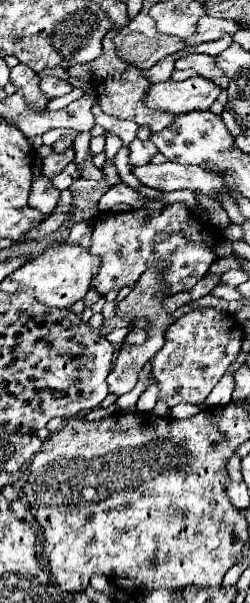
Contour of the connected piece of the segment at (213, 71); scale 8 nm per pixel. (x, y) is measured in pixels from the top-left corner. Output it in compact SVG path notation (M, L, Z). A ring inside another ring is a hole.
M191 54L191 56L185 56L185 58L177 60L177 66L175 68L177 70L193 68L199 76L213 80L219 88L227 88L229 86L229 80L221 74L221 70L215 64L215 58L213 56L207 56L207 54Z

